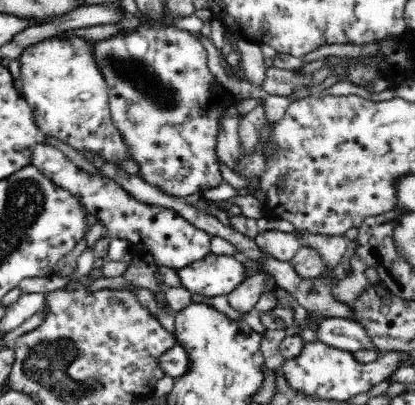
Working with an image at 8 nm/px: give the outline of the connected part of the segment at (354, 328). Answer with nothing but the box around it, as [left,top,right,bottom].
[317,319,375,352]

